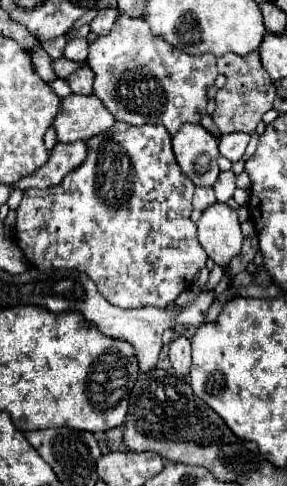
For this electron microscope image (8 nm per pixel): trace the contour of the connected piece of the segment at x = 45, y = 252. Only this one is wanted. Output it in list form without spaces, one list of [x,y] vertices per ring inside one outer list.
[[[116,122],[108,132],[90,138],[86,144],[88,144],[86,162],[82,162],[82,166],[72,170],[58,186],[46,188],[46,190],[26,190],[24,192],[24,198],[16,210],[16,244],[20,246],[20,250],[24,252],[28,262],[38,270],[70,268],[70,270],[84,272],[88,278],[94,280],[94,284],[98,286],[98,292],[110,304],[114,304],[118,308],[144,308],[144,306],[166,308],[168,304],[172,304],[178,298],[178,294],[182,290],[186,290],[194,282],[196,274],[204,268],[204,264],[208,260],[206,252],[202,250],[202,246],[198,242],[196,224],[190,220],[192,194],[194,194],[196,186],[190,182],[190,178],[186,178],[186,174],[182,174],[182,170],[172,154],[172,136],[168,134],[168,130],[164,126],[158,126],[158,124],[130,126],[126,122]]]

